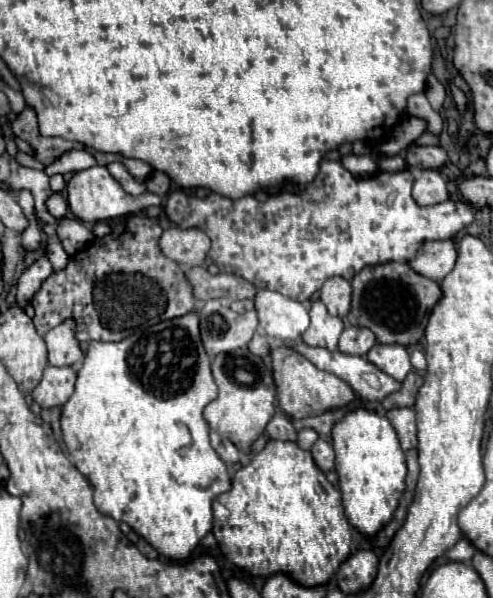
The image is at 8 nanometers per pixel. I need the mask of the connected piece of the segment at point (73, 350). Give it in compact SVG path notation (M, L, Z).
M65 321L47 331L45 345L49 351L49 365L73 365L77 359L83 357L83 351L79 349L79 341L75 339L73 329L73 321Z

